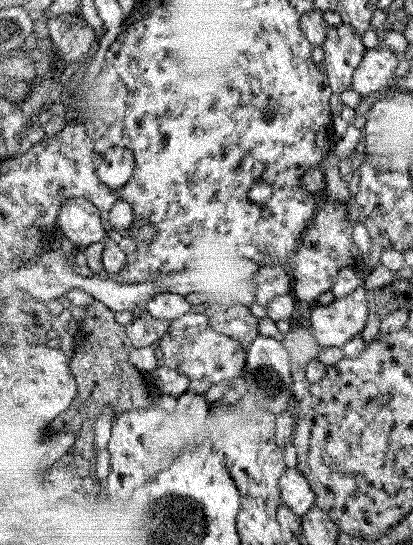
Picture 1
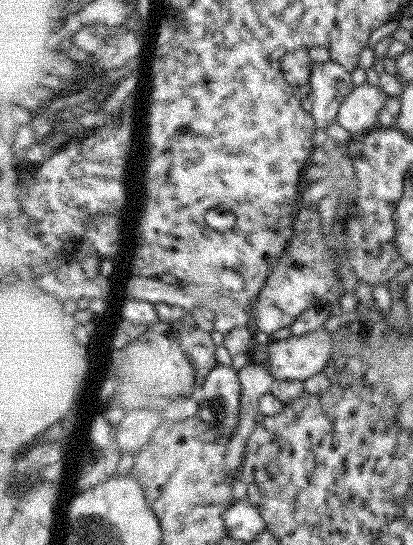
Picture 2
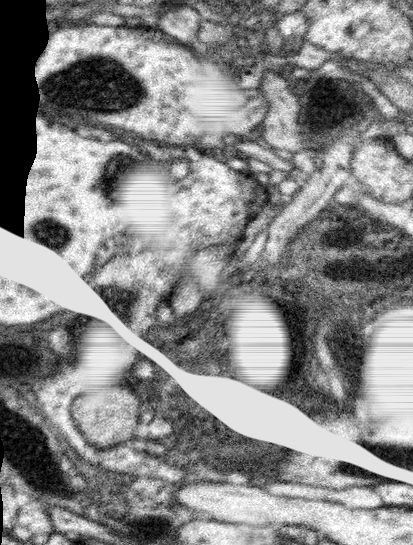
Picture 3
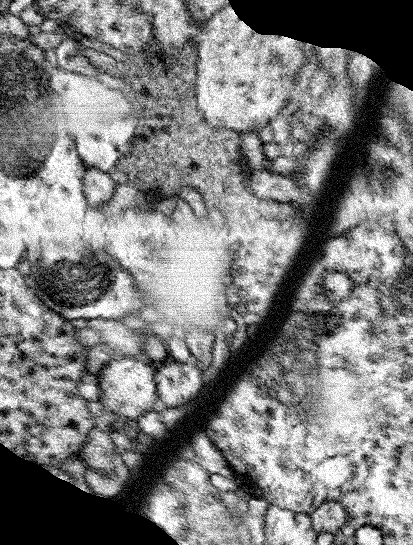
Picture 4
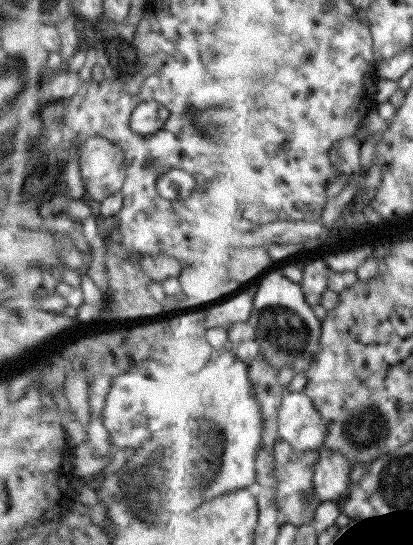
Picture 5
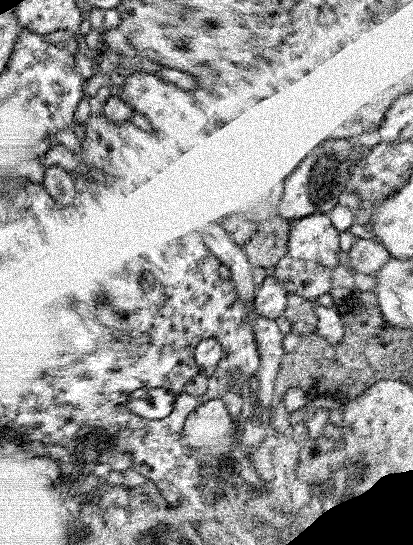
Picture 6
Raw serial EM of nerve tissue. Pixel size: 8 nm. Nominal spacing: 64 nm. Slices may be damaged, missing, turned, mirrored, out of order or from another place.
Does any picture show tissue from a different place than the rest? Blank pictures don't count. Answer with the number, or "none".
3

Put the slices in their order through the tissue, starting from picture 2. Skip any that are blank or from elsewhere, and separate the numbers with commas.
2, 1, 6, 5, 4

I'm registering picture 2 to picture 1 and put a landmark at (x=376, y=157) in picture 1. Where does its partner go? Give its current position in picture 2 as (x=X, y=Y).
(x=364, y=198)

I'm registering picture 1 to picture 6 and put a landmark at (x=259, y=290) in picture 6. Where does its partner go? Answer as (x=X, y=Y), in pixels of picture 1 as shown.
(x=182, y=297)

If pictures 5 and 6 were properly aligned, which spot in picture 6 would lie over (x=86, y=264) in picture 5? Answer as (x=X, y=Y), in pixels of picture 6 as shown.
(x=283, y=415)

